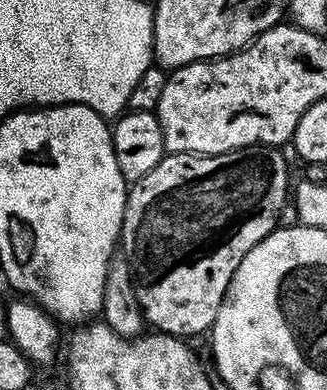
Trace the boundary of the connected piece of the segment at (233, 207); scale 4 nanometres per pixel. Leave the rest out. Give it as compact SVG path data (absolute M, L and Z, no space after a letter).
M249 146L246 150L234 150L230 154L171 154L163 158L162 163L144 180L133 183L126 195L126 211L124 212L124 228L122 229L121 253L130 266L130 275L134 278L134 291L138 297L138 303L142 309L147 323L155 331L163 334L171 334L173 338L191 340L197 334L213 331L214 321L224 304L224 296L248 252L256 248L262 241L279 229L282 218L282 209L287 209L288 199L292 194L292 181L290 182L290 166L282 155L281 149L272 146Z

